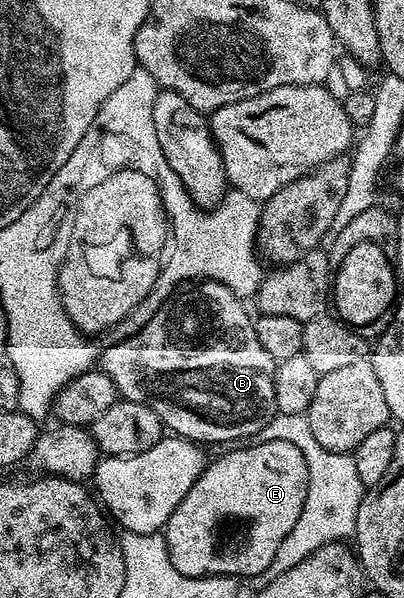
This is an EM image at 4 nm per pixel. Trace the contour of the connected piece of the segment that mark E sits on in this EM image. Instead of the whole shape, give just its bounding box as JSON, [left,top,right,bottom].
[162,439,308,579]

